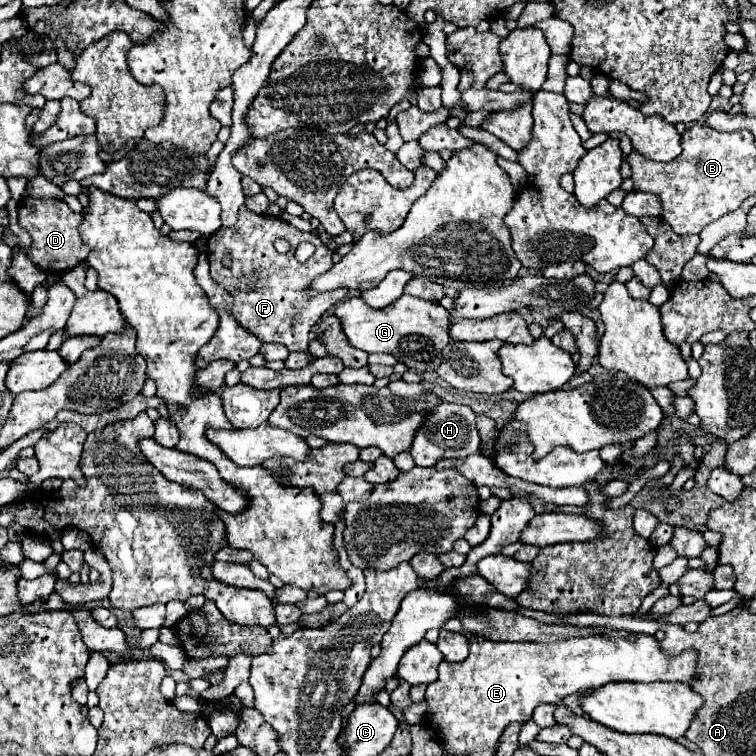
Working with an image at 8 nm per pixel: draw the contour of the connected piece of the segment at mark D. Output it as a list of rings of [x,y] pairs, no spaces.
[[[25,197],[19,205],[19,225],[31,235],[31,247],[27,255],[45,273],[65,273],[67,269],[73,269],[87,259],[89,249],[79,237],[79,223],[81,213],[75,213],[61,199]]]

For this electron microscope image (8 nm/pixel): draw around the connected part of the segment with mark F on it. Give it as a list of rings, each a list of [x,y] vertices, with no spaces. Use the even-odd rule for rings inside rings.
[[[247,207],[239,209],[239,219],[233,227],[219,231],[219,237],[207,239],[207,253],[211,263],[211,279],[223,285],[225,291],[229,291],[233,297],[233,319],[263,343],[281,343],[289,351],[307,353],[311,327],[331,305],[343,301],[347,295],[347,289],[335,289],[327,291],[327,295],[319,293],[315,297],[307,297],[305,289],[309,281],[333,267],[333,253],[323,247],[321,239],[313,233],[303,233],[279,217],[255,215]],[[281,237],[291,243],[291,251],[285,255],[277,253],[273,247],[275,239]],[[303,241],[311,241],[315,245],[315,253],[309,261],[299,263],[295,259],[295,249]],[[225,251],[231,251],[233,257],[233,265],[229,269],[225,269],[221,263]]]

